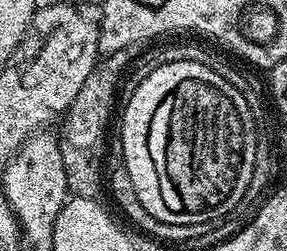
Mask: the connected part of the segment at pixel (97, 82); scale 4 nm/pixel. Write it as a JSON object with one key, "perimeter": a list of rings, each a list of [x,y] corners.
{"perimeter":[[[131,47],[123,48],[122,50],[118,50],[117,52],[109,52],[107,54],[101,55],[99,59],[97,59],[96,65],[94,66],[94,70],[90,70],[90,74],[86,77],[86,82],[82,82],[82,90],[78,90],[78,98],[75,102],[72,103],[70,107],[68,107],[68,111],[66,115],[63,117],[62,123],[64,125],[61,126],[60,132],[58,131],[58,139],[60,142],[60,149],[62,150],[62,166],[66,166],[66,182],[68,183],[68,190],[72,196],[91,196],[95,197],[97,195],[96,191],[100,188],[100,179],[105,179],[106,176],[106,168],[104,172],[104,135],[108,132],[108,119],[112,116],[112,107],[116,104],[116,91],[120,88],[120,75],[123,74],[124,71],[128,68],[128,63],[132,60],[132,52],[133,49]]]}

